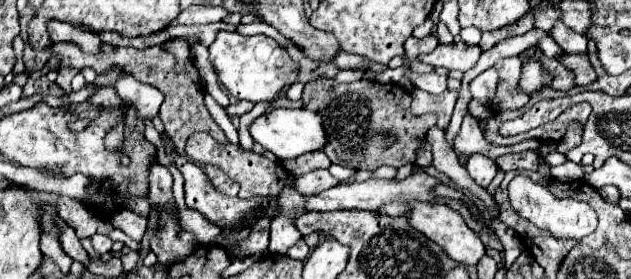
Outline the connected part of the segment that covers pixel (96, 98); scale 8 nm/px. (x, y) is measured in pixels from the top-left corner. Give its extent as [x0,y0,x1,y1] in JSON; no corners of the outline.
[88,86,128,114]

